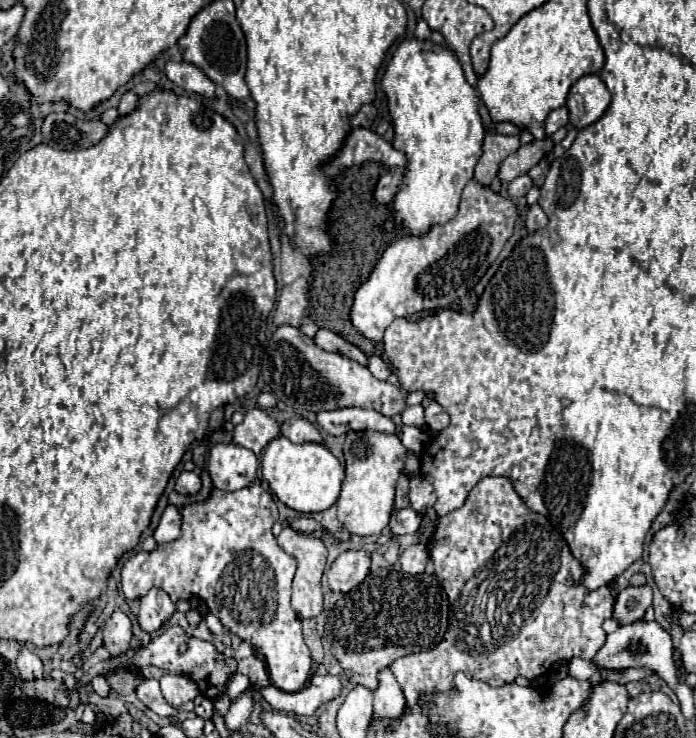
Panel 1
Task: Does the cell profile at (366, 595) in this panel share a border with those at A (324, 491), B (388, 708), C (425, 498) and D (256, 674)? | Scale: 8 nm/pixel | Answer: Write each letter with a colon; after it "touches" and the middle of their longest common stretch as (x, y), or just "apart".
A: apart
B: touches (378, 677)
C: apart
D: apart

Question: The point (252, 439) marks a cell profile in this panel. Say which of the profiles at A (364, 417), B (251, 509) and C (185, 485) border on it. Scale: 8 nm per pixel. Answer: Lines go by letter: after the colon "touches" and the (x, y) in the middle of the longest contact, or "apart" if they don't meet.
A: apart
B: apart
C: apart

